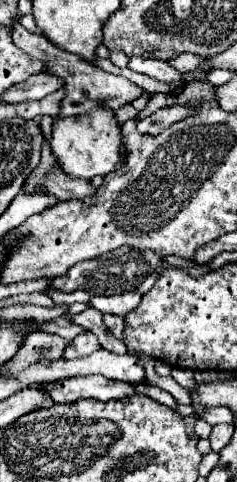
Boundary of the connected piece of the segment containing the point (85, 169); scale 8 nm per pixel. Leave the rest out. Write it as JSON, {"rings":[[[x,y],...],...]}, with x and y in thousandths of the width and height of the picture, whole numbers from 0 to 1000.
{"rings":[[[418,224],[401,232],[367,232],[367,237],[333,237],[333,241],[291,241],[291,245],[241,245],[224,253],[224,282],[215,282],[215,315],[257,349],[257,357],[274,357],[283,365],[308,369],[359,369],[384,373],[392,365],[426,361],[460,361],[477,353],[494,353],[494,340],[511,349],[511,340],[527,336],[527,311],[511,299],[511,270],[494,266],[494,249],[485,249],[485,232],[451,228],[451,224]]]}

